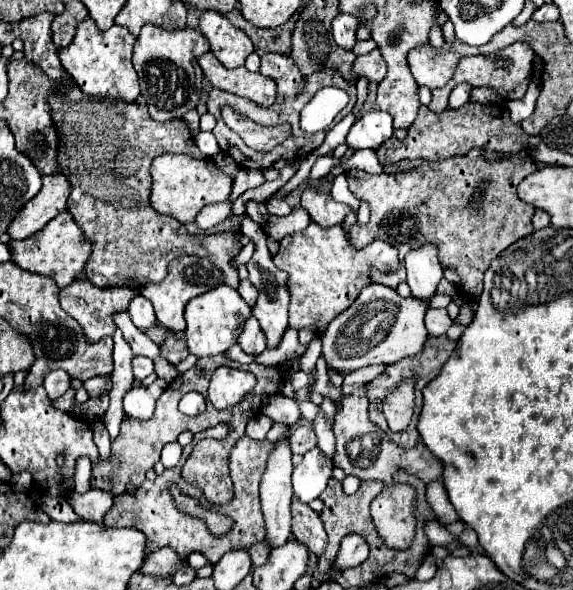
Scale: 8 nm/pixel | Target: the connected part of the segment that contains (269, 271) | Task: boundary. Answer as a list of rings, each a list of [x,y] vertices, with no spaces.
[[[249,217],[243,221],[241,231],[251,237],[255,241],[255,253],[251,257],[251,261],[247,263],[247,271],[249,271],[249,281],[253,283],[253,287],[257,289],[259,297],[257,303],[253,307],[253,315],[255,319],[261,323],[265,337],[267,337],[267,347],[275,347],[279,343],[279,339],[283,337],[285,329],[287,329],[287,307],[289,307],[289,283],[287,283],[287,273],[281,271],[279,267],[275,267],[273,263],[273,255],[267,249],[267,235],[263,231],[261,225],[257,225],[255,221],[251,221]]]

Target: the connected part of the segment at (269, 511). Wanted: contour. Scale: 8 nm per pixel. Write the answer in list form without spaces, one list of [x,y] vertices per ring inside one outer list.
[[[281,439],[275,443],[261,479],[261,509],[271,549],[283,545],[291,535],[291,471],[289,441]]]

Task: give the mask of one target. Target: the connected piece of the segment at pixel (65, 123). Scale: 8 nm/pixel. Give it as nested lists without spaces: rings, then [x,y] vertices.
[[[71,85],[67,89],[61,89],[57,97],[51,97],[53,117],[55,125],[59,129],[63,145],[63,153],[59,153],[59,165],[63,165],[63,175],[71,181],[71,195],[67,201],[67,211],[75,217],[77,225],[85,229],[87,239],[93,241],[93,255],[91,261],[87,261],[85,275],[87,279],[97,287],[129,287],[129,289],[141,289],[147,283],[163,281],[167,265],[171,259],[181,255],[199,255],[209,257],[223,269],[225,283],[229,287],[239,285],[237,271],[231,269],[229,261],[235,257],[241,249],[235,241],[233,233],[213,233],[213,235],[191,235],[185,225],[175,221],[173,217],[165,217],[157,213],[151,203],[151,163],[155,157],[163,153],[189,153],[199,151],[195,141],[191,139],[189,127],[181,119],[155,123],[151,121],[147,107],[139,103],[123,103],[123,101],[111,101],[111,99],[95,99],[85,95],[77,85]]]

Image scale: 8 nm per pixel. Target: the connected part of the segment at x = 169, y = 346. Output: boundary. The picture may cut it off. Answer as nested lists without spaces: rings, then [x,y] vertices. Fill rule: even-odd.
[[[167,335],[167,339],[161,345],[161,355],[171,363],[177,365],[179,361],[183,361],[189,353],[187,353],[187,345],[183,339],[177,339],[173,335]]]

